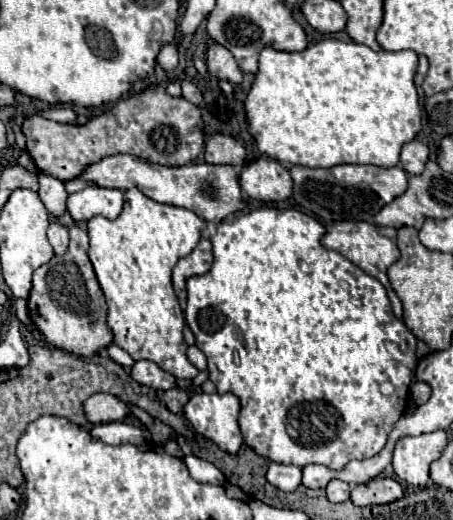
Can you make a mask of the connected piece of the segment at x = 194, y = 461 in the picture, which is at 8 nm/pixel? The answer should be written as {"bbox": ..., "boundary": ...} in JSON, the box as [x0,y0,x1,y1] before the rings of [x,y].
{"bbox":[183,455,225,485],"boundary":[[[187,455],[183,461],[187,463],[187,469],[195,481],[209,483],[209,485],[225,485],[223,473],[215,465],[211,465],[209,461],[193,457],[193,455]]]}

